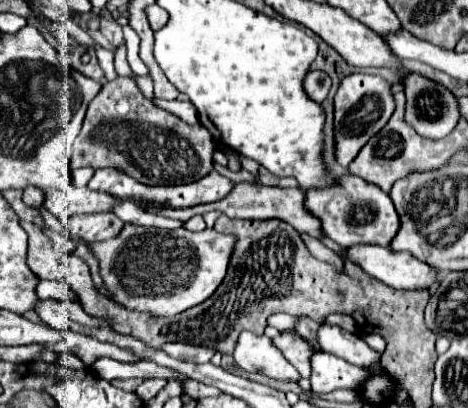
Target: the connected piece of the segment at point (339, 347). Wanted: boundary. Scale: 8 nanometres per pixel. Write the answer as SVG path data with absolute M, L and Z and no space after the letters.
M321 325L319 345L325 353L337 355L357 367L371 367L373 363L379 363L383 355L371 349L361 337L347 333L341 327L331 327L331 325Z

